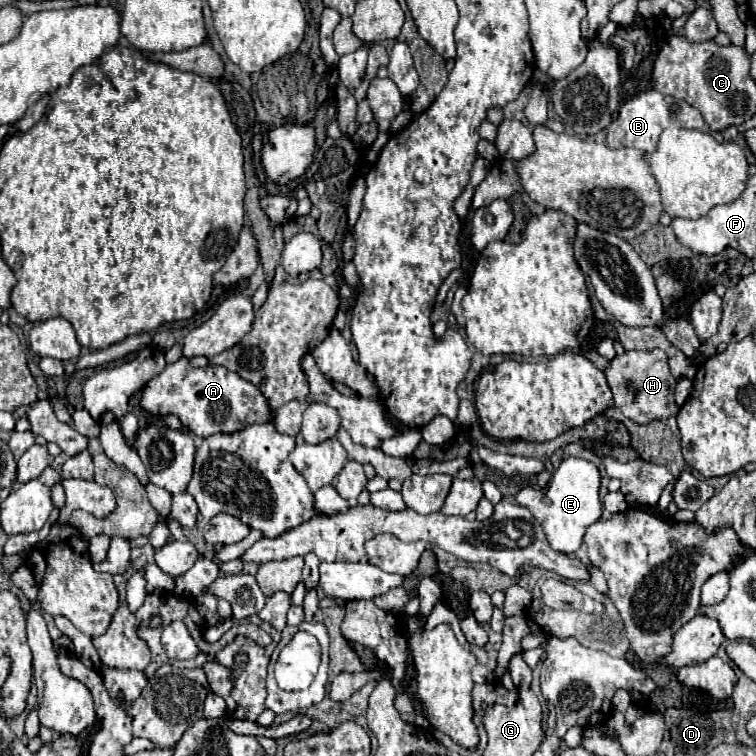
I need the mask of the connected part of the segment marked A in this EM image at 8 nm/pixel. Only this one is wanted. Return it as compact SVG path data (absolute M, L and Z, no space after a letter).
M179 358L173 364L167 364L161 374L151 378L143 386L141 408L155 416L175 414L183 426L197 434L197 436L211 436L211 434L233 434L257 422L269 422L275 418L275 410L269 406L263 392L243 380L239 374L227 370L225 366L207 366L207 368L193 368L187 358Z

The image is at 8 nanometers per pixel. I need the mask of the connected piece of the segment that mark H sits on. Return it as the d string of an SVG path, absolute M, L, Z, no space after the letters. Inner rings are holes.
M663 350L625 352L621 356L615 356L609 362L605 376L615 396L615 406L637 424L649 424L651 420L663 420L679 412L679 406L673 398L677 380L669 370L667 354ZM627 382L631 382L631 386L627 386Z

